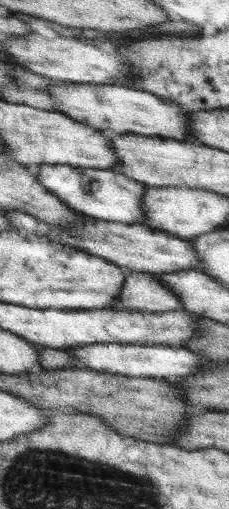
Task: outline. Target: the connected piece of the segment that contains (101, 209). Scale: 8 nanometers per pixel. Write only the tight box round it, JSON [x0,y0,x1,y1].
[38,164,149,225]

